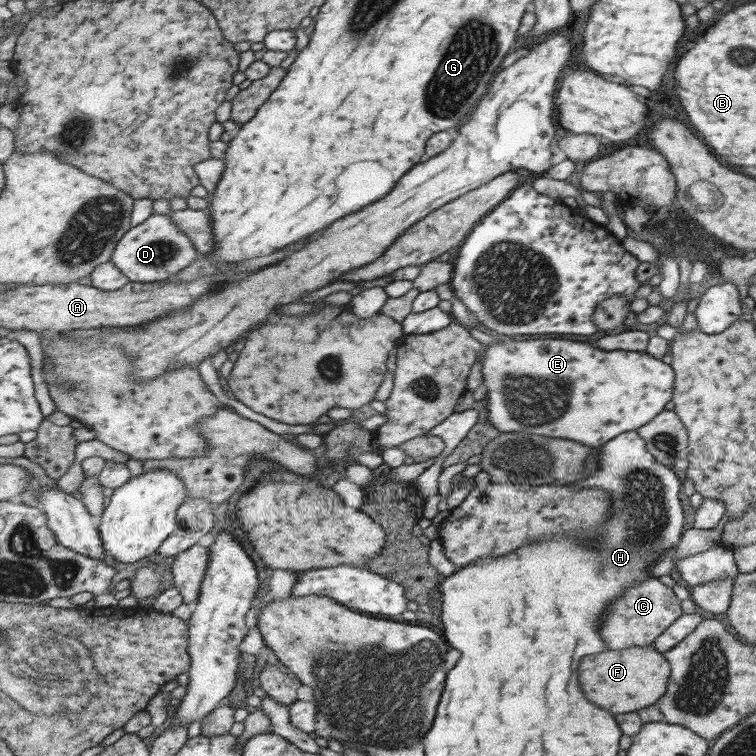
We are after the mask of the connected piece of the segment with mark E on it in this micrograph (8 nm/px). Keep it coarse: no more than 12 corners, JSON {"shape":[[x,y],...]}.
{"shape":[[589,340],[491,343],[489,421],[591,448],[663,413],[674,371]]}

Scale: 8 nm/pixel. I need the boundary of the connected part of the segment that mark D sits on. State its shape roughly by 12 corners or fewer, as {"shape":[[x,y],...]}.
{"shape":[[169,214],[122,238],[112,261],[133,282],[167,281],[201,254]]}

